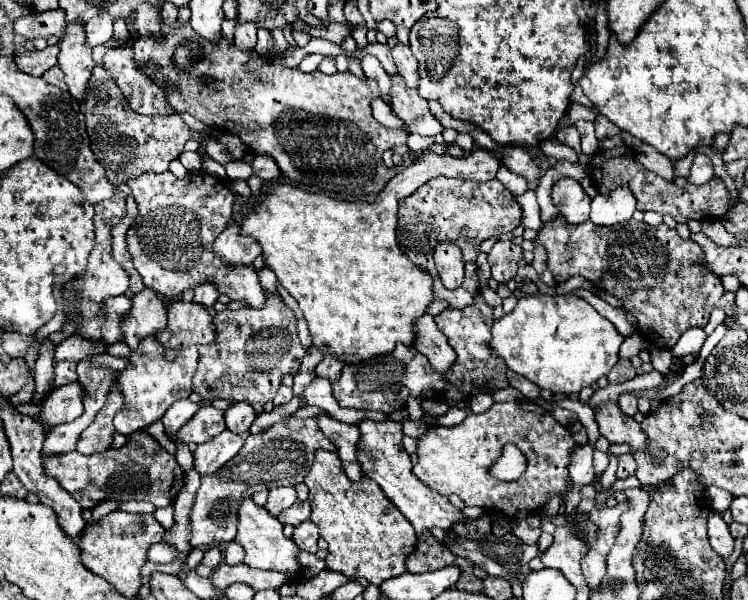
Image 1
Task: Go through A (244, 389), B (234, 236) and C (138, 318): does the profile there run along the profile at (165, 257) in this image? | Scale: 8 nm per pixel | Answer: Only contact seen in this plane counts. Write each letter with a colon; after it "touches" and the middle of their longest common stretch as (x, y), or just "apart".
A: touches (262, 305)
B: touches (220, 255)
C: touches (152, 290)

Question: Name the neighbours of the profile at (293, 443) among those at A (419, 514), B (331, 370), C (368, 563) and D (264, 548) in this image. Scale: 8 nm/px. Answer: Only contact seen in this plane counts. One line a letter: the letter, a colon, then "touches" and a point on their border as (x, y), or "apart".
A: apart
B: apart
C: touches (314, 459)
D: touches (238, 515)

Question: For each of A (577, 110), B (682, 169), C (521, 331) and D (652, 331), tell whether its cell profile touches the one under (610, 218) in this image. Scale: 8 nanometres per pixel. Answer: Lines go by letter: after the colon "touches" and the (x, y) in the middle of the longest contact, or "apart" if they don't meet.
A: apart
B: apart
C: apart
D: touches (609, 225)

